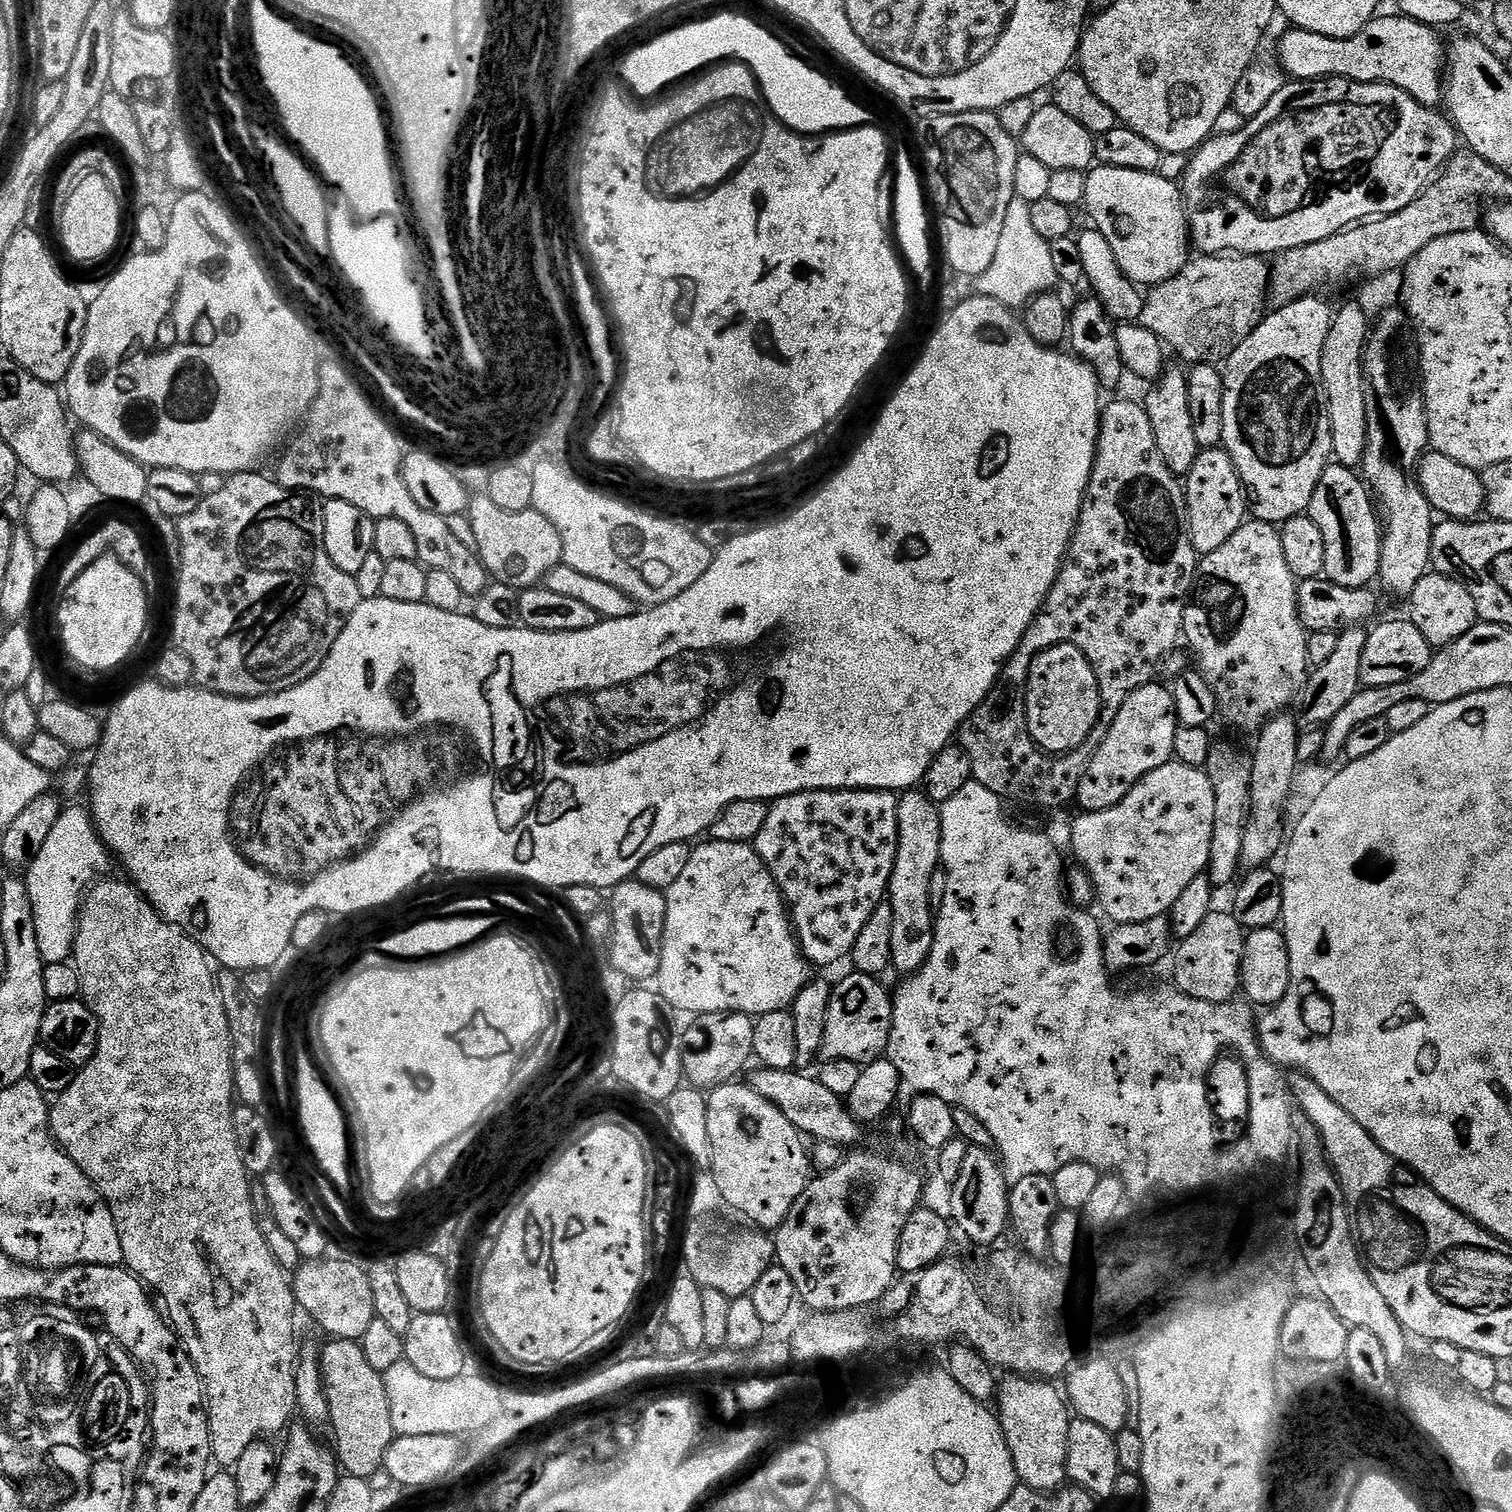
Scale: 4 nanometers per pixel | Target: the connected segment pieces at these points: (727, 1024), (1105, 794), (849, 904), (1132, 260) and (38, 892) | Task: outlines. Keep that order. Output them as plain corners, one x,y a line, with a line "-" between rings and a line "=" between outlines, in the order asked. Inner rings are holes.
706,1012
693,1020
696,1021
685,1030
684,1036
682,1032
682,1059
687,1083
701,1090
733,1083
748,1060
753,1059
755,1019
741,1012
=
1153,682
1134,690
1126,698
1126,702
1122,702
1122,710
1118,710
1106,738
1102,738
1102,746
1098,746
1098,750
1090,758
1088,767
1084,769
1084,776
1080,779
1080,785
1076,790
1075,803
1081,804
1079,807
1083,811
1101,812
1122,802
1122,798
1126,798
1126,794
1130,794
1130,790
1136,783
1146,778
1146,774
1158,770
1158,766
1173,763
1172,751
1177,727
1176,707
1171,687
1164,685
1163,688
1159,682
=
869,788
799,792
771,801
766,823
758,830
754,847
784,895
800,950
809,965
847,961
854,950
854,942
858,942
858,934
862,934
862,926
866,926
876,907
885,903
900,841
899,805
897,793
=
1096,166
1086,175
1086,194
1083,207
1088,208
1088,216
1094,228
1110,242
1118,266
1126,278
1137,286
1155,286
1174,278
1187,265
1190,259
1190,233
1188,231
1188,209
1184,194
1177,181
1168,181
1159,171
1122,170
1114,166
=
65,807
61,811
58,822
54,822
54,830
46,837
42,850
38,850
38,858
26,870
30,903
34,906
34,931
38,934
38,954
42,954
45,964
66,964
72,960
72,951
76,941
76,921
80,919
80,905
93,884
105,875
113,857
103,842
96,824
92,821
91,811
84,808

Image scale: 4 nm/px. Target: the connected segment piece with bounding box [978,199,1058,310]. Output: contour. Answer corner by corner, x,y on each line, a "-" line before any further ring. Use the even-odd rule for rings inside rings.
1014,199
1006,210
1006,222
1002,225
1002,238
998,241
998,251
990,270
978,277
979,295
989,296
1002,302
1013,310
1040,296
1043,292
1053,291
1058,281
1054,274
1054,261
1050,258
1050,242
1034,230
1030,222
1030,204
1024,200

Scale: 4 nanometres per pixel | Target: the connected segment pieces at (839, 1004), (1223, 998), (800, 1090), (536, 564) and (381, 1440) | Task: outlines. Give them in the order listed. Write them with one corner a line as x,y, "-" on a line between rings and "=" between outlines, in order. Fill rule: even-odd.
853,971
845,980
835,981
826,1014
826,1034
820,1047
824,1060
849,1060
865,1065
887,1053
892,1029
892,996
875,976
=
1213,910
1209,912
1202,926
1198,926
1198,930
1190,934
1190,938
1179,941
1175,949
1175,987
1185,992
1190,998
1198,998
1202,1002
1233,1003
1241,991
1240,971
1242,970
1245,939
1246,929
1236,921
1231,911
=
757,1067
757,1072
750,1079
750,1086
758,1094
762,1094
762,1098
766,1098
766,1102
770,1102
778,1110
782,1110
782,1114
786,1114
786,1118
796,1129
805,1137
813,1136
813,1141
834,1142
841,1146
856,1146
860,1140
860,1131
862,1125
859,1120
852,1117
848,1111
845,1101
839,1096
830,1094
830,1090
826,1090
826,1086
822,1086
822,1082
815,1075
807,1076
809,1073
804,1070
774,1070
773,1068
=
487,494
473,495
468,501
467,520
472,527
470,540
474,551
497,584
517,590
537,587
544,575
563,561
562,538
558,530
554,530
550,518
533,507
511,512
502,510
502,506
494,506
=
332,1338
327,1342
329,1344
323,1345
320,1354
320,1370
326,1402
330,1402
334,1455
347,1475
371,1481
372,1476
381,1475
386,1450
390,1450
396,1436
390,1422
390,1398
386,1398
384,1378
382,1373
371,1368
357,1341

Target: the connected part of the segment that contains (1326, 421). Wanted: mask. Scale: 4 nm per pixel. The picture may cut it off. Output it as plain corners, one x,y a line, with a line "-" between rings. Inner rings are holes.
1309,294
1288,304
1280,304
1277,309
1261,319
1246,342
1242,342
1223,365
1222,447
1230,454
1240,481
1250,493
1251,515
1279,526
1290,518
1307,513
1318,478
1322,478
1333,459
1328,399
1322,382
1322,346
1326,342
1328,327
1332,325
1334,308
1320,294

